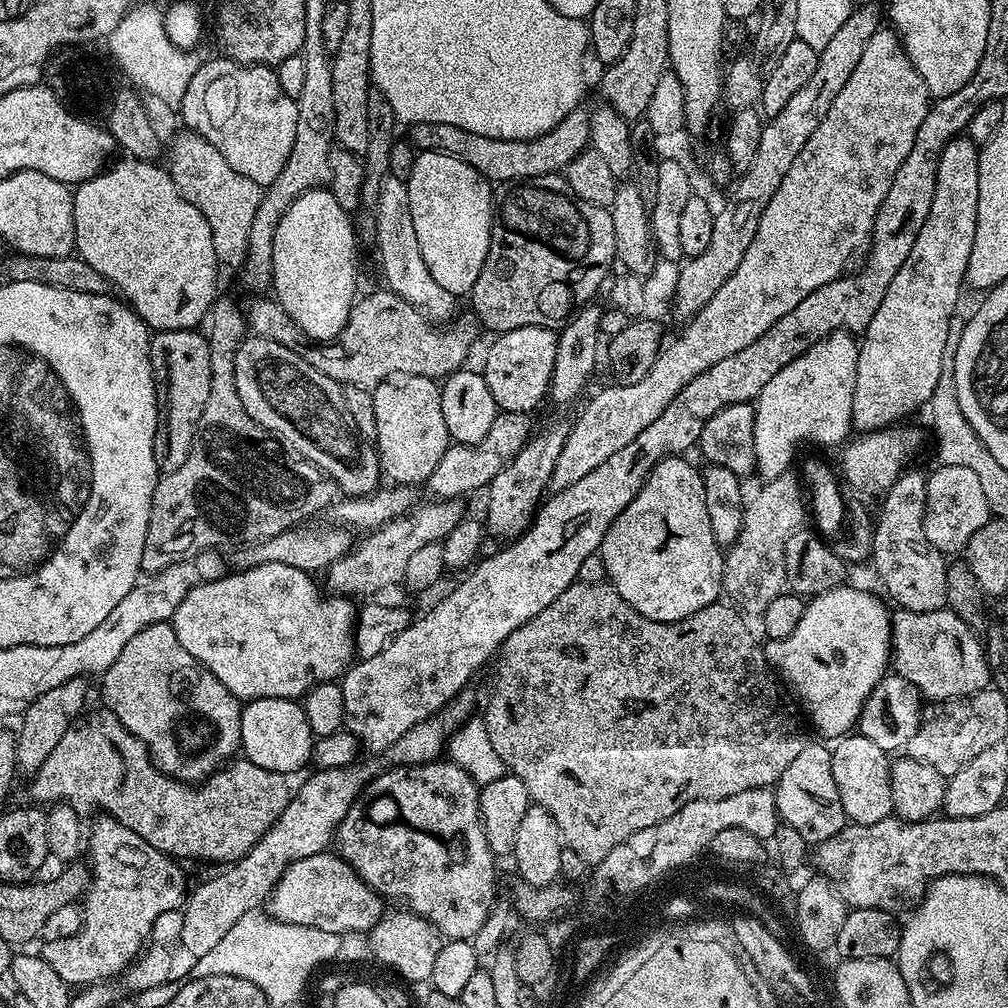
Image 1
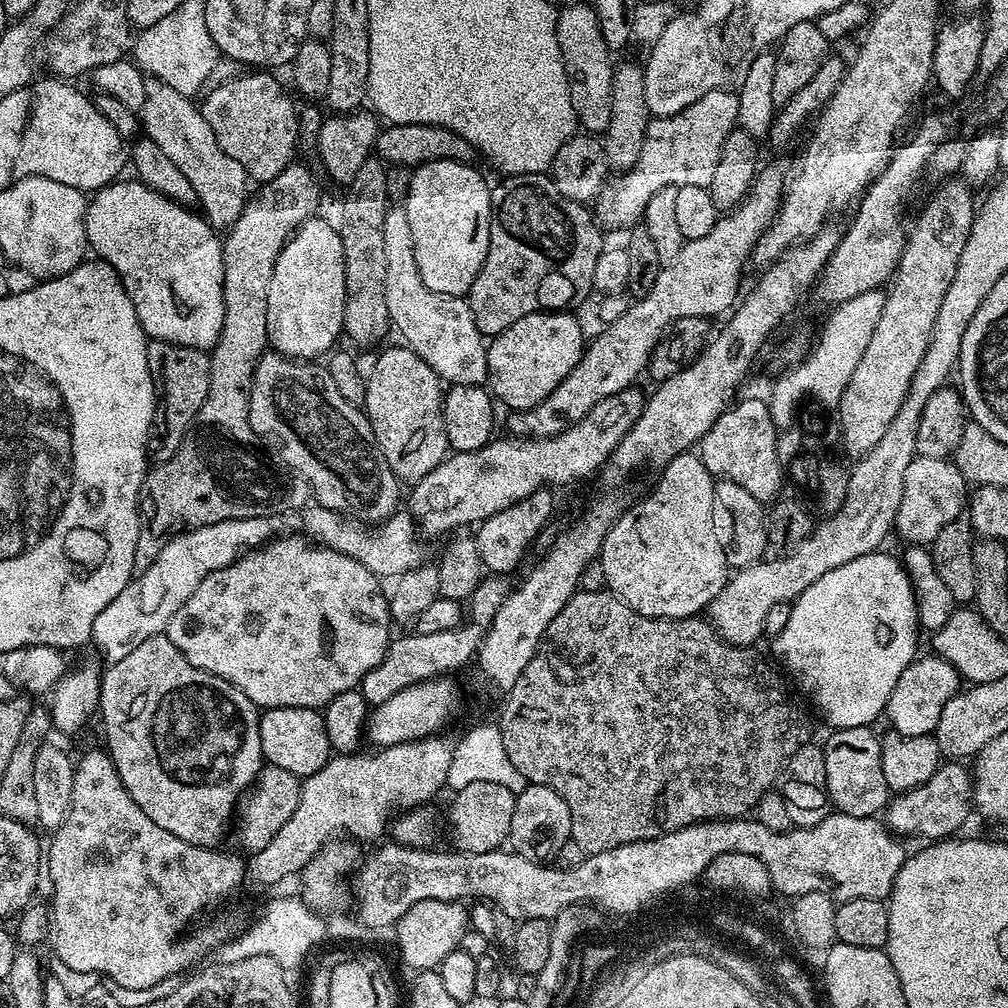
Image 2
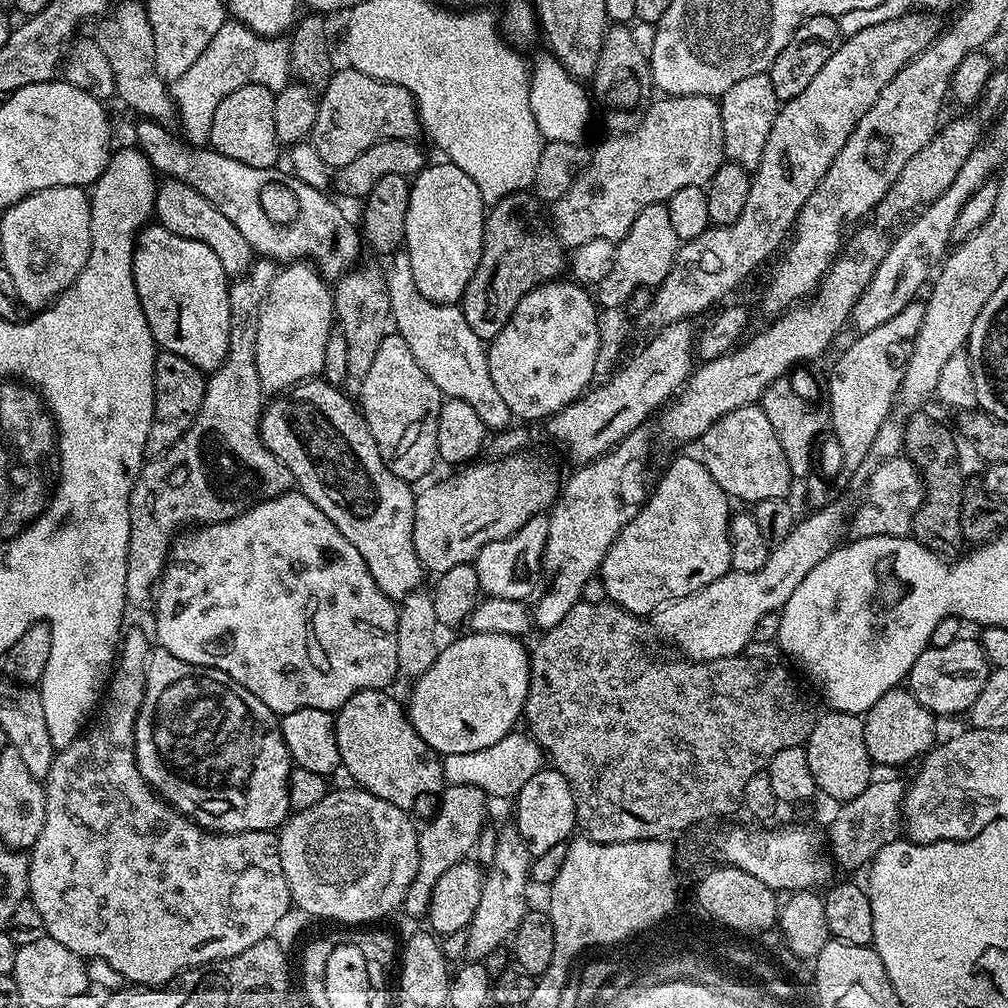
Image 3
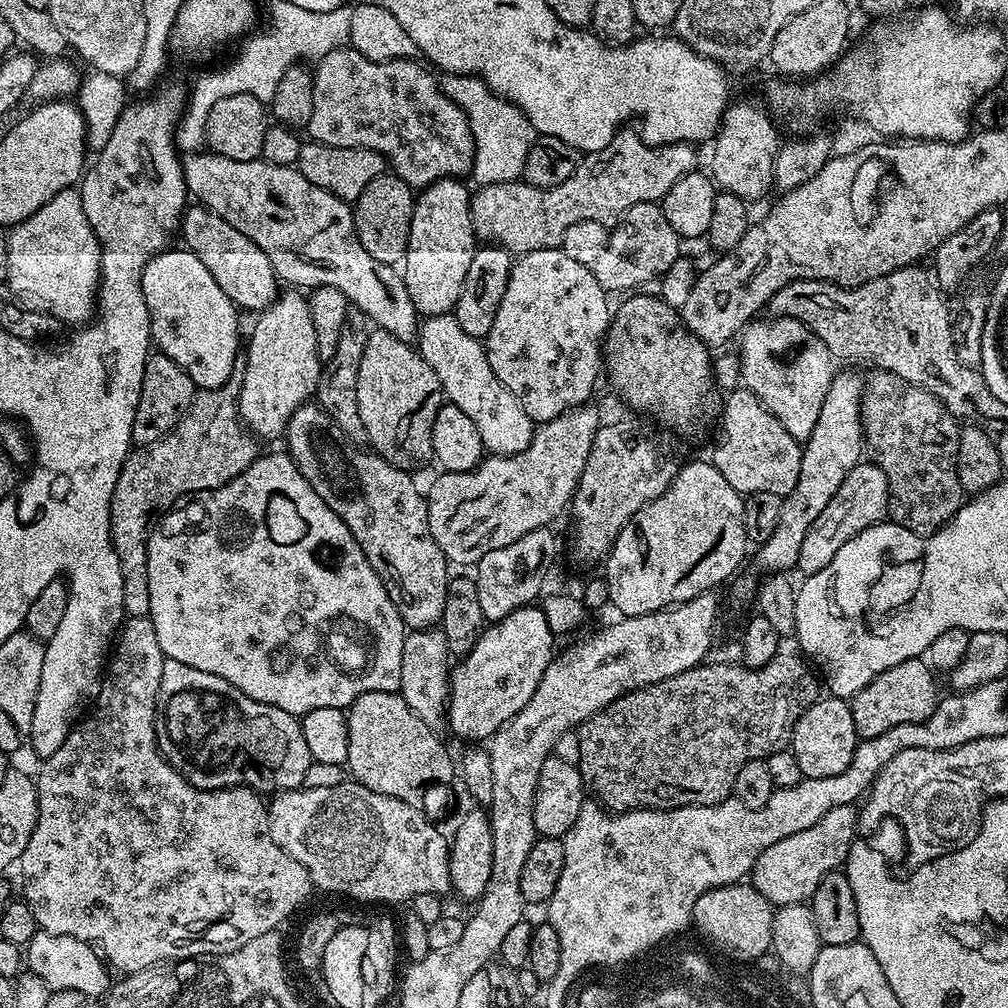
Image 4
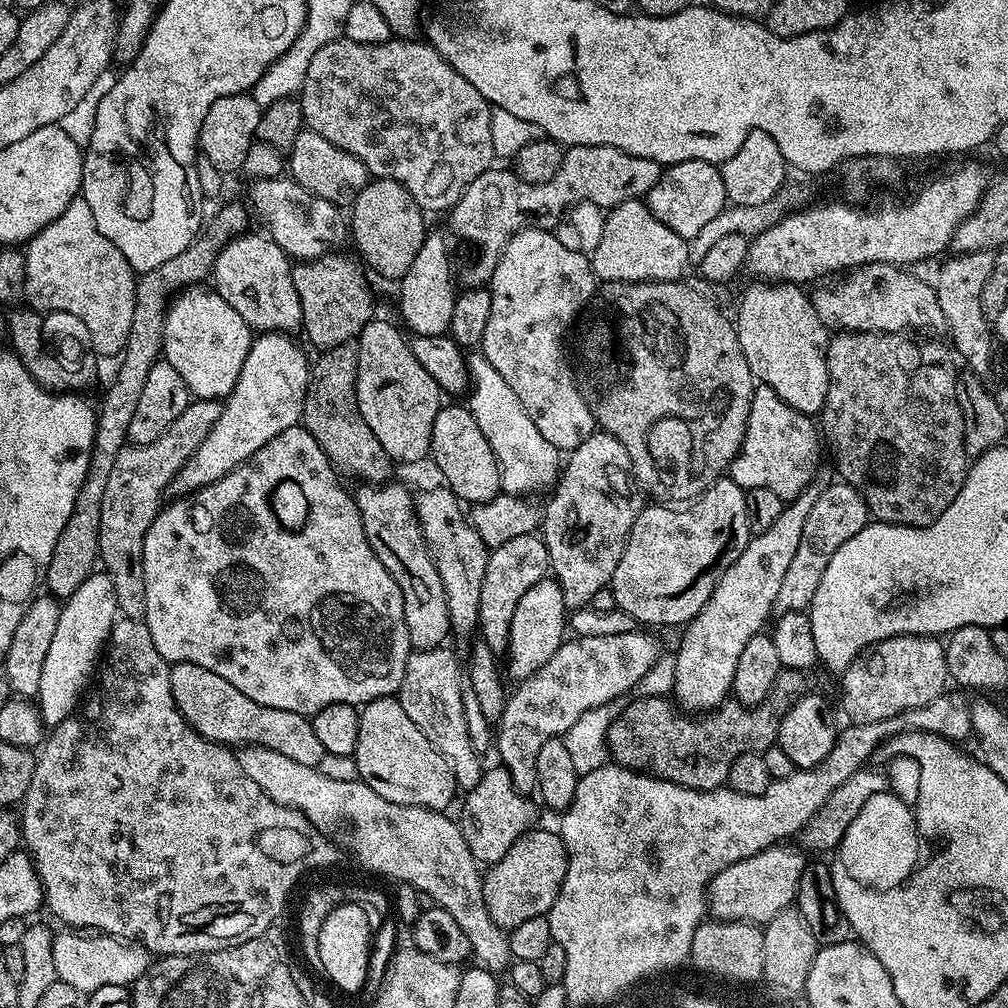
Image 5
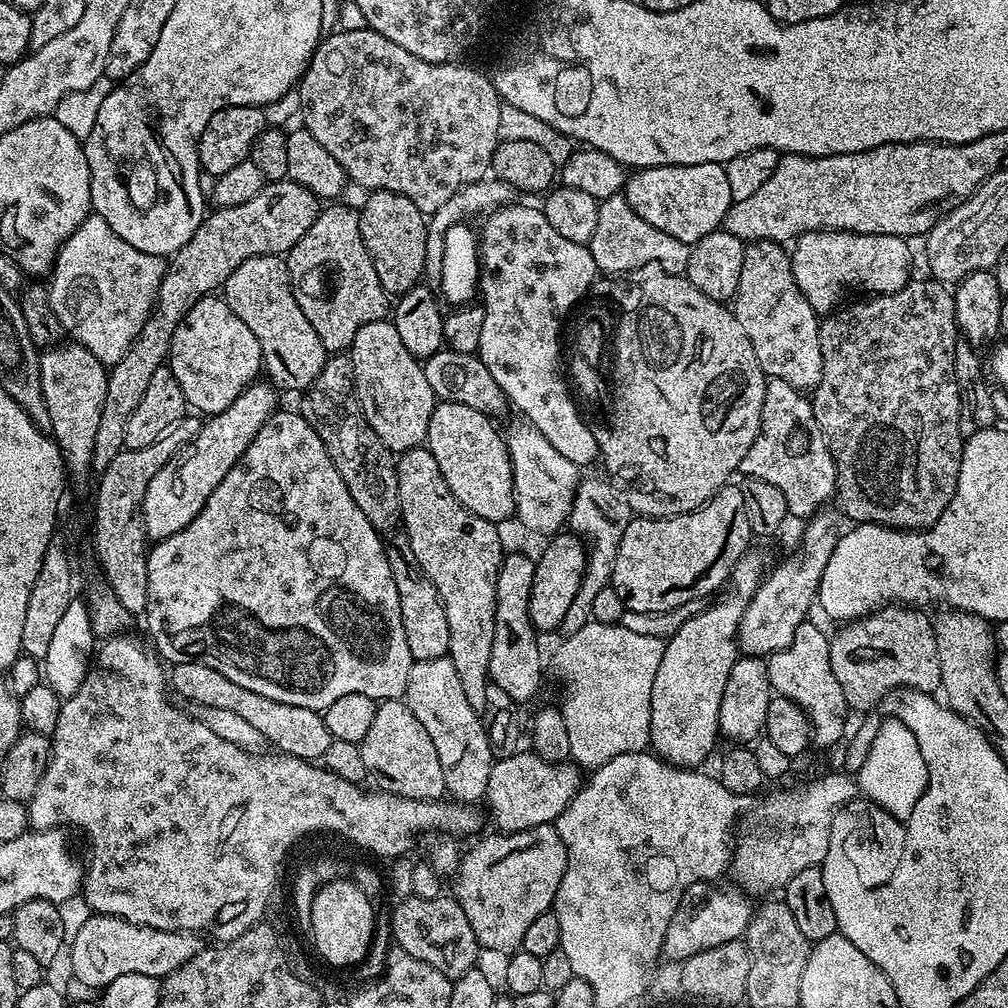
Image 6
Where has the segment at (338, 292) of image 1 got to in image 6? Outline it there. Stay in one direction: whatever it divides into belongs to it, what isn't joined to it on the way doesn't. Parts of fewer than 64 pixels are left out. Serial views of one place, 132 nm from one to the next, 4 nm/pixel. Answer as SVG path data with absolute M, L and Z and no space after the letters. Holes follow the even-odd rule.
M253 382L245 388L232 405L224 412L217 412L203 421L200 433L146 486L142 523L147 539L159 542L180 532L206 506L210 494L220 485L222 478L240 461L258 430L277 411L277 389L271 383Z

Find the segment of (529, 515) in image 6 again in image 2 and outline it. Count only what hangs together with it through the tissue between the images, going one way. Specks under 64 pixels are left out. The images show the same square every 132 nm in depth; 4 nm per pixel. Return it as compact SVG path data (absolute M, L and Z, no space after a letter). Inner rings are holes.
M402 206L391 207L385 213L384 221L388 224L388 228L383 228L383 234L388 234L388 236L383 236L386 255L386 310L391 327L395 331L396 328L400 331L400 336L404 339L401 341L407 347L413 348L418 354L418 358L422 358L422 362L426 362L426 366L430 366L430 370L434 370L441 381L447 382L449 385L483 385L488 379L486 340L481 336L478 326L474 326L472 312L456 312L456 304L460 304L464 296L455 296L452 300L448 300L450 294L432 296L434 290L430 290L430 286L426 286L426 282L422 282L422 274L416 276L418 266L414 257L414 238L411 237L409 218Z

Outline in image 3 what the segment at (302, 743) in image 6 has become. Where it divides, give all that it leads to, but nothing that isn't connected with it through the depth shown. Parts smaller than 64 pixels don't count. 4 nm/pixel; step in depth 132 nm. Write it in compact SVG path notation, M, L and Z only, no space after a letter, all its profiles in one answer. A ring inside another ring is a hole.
M153 647L149 651L148 665L144 671L144 697L136 715L134 742L136 743L136 765L144 781L170 807L188 817L199 828L204 828L208 832L270 832L279 829L290 815L288 775L292 772L294 765L292 755L286 750L286 744L282 738L277 713L271 712L266 702L254 698L254 694L250 694L246 686L234 682L230 674L222 674L222 670L182 662L182 658L174 658L174 654L170 654L165 648Z

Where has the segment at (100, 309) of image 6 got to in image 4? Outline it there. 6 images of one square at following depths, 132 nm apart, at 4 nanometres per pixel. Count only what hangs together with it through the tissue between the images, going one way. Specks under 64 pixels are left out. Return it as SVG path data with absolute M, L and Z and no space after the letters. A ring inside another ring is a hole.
M75 187L62 190L46 202L30 218L21 224L11 225L8 234L8 249L10 250L10 270L6 287L13 292L15 303L27 311L53 316L56 320L65 320L72 326L84 326L93 319L96 312L96 294L100 286L100 254L101 240L90 226L86 214L82 210L82 198Z

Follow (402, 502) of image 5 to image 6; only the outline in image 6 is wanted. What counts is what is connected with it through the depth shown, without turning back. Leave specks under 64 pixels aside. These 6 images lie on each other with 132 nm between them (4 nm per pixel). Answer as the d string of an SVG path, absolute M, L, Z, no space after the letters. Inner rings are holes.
M407 546L387 549L390 570L394 574L394 586L398 586L398 602L402 610L402 630L406 630L406 646L410 646L413 661L442 660L450 646L450 622L440 601L434 582L412 559L412 550Z

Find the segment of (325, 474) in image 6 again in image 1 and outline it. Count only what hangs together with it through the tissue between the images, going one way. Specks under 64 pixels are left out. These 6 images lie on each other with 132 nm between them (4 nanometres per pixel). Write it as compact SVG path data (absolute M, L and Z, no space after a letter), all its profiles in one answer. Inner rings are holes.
M252 564L248 566L245 572L236 572L233 576L232 574L233 572L225 574L216 581L205 580L192 588L182 599L181 605L178 606L170 619L174 634L178 634L178 642L182 642L182 646L186 646L188 653L194 654L197 662L206 666L206 670L210 670L210 674L214 674L214 678L218 678L218 682L222 682L222 686L226 686L226 690L230 690L230 694L234 694L237 700L241 702L257 700L258 698L296 700L303 697L304 693L310 691L316 684L336 682L343 677L354 660L354 629L358 615L357 605L352 605L355 603L349 597L325 594L322 588L322 593L320 593L319 586L312 581L315 579L309 573L302 569L296 569L294 566Z

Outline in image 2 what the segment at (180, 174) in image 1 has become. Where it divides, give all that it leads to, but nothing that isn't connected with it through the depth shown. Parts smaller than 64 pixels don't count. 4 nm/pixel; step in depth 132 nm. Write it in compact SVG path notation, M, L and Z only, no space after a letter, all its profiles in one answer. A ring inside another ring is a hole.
M155 78L145 79L144 101L138 109L142 132L147 139L154 141L172 159L174 166L178 166L178 170L182 170L182 174L186 174L190 186L194 186L194 194L199 207L204 207L202 209L204 219L217 230L227 230L232 227L234 222L238 222L244 205L249 199L250 187L248 188L248 184L250 185L250 177L243 166L234 162L234 158L230 158L222 150L222 146L218 146L218 138L214 138L214 130L210 130L203 111L197 105L195 108L191 103L193 101L189 97L171 89L163 81Z

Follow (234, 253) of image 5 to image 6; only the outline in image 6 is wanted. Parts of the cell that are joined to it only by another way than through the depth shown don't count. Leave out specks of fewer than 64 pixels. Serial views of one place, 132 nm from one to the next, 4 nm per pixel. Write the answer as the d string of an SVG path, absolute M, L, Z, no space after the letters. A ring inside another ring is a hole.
M279 255L251 257L242 262L230 278L226 278L222 299L250 326L250 334L258 338L260 359L267 379L277 389L303 393L322 374L329 351L322 346L322 338L314 334L314 326L306 322L302 306L298 306L287 263Z

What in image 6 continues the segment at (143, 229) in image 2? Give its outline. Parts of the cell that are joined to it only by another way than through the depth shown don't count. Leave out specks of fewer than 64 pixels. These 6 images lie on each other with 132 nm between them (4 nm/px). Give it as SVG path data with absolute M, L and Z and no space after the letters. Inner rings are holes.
M212 294L198 301L174 330L167 363L178 378L178 386L182 386L185 401L200 414L227 410L262 372L258 338L250 334L250 326L230 310L224 299Z

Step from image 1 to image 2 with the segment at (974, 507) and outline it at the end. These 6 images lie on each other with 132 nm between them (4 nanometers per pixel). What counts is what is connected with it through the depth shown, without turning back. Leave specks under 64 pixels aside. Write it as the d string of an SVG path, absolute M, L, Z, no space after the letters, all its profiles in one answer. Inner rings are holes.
M919 454L913 456L910 466L906 466L906 474L904 475L904 485L902 486L902 502L898 506L896 514L895 531L900 531L900 536L912 546L928 546L938 534L938 530L942 530L942 526L946 526L950 522L954 522L954 518L958 518L965 511L966 501L970 496L970 485L965 480L960 469L956 467L951 459L930 458L929 456L921 456Z

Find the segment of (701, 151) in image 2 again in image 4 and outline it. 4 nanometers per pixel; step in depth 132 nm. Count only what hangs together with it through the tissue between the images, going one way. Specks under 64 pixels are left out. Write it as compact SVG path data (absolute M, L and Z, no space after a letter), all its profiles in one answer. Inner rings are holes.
M617 131L615 138L602 150L589 152L581 159L580 165L562 182L562 186L553 188L535 188L520 180L511 180L501 184L485 184L471 193L472 205L470 218L476 231L477 241L488 246L499 246L513 254L523 254L534 250L550 250L561 247L566 238L566 230L574 226L574 222L602 222L615 226L630 210L630 206L638 206L642 202L660 202L664 195L687 172L697 167L696 151L691 144L661 144L653 146L645 142L639 131Z

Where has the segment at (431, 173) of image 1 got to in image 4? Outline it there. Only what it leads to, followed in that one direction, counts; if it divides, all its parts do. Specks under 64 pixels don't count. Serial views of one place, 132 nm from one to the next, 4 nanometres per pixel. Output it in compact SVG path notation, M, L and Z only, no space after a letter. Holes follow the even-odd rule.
M459 179L439 180L415 197L410 218L410 242L404 255L404 285L414 302L417 316L447 316L455 309L470 258L478 247L476 231L470 218L472 198Z

